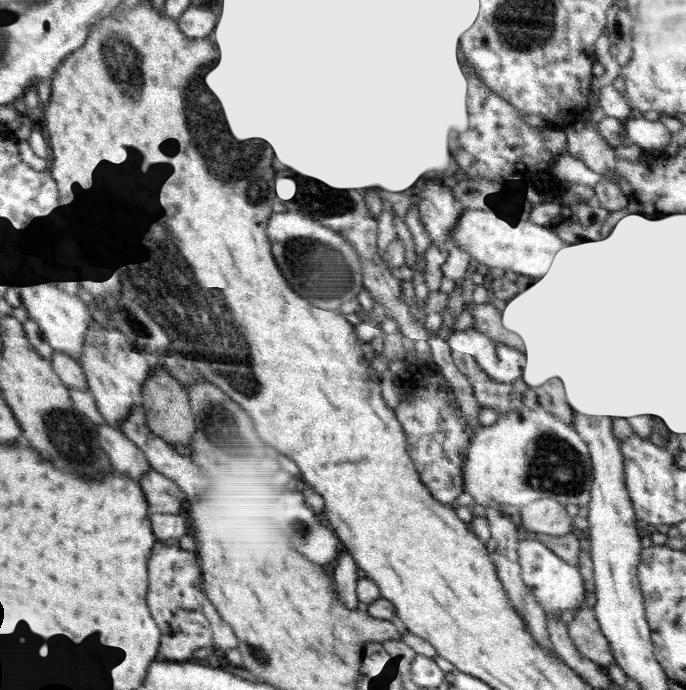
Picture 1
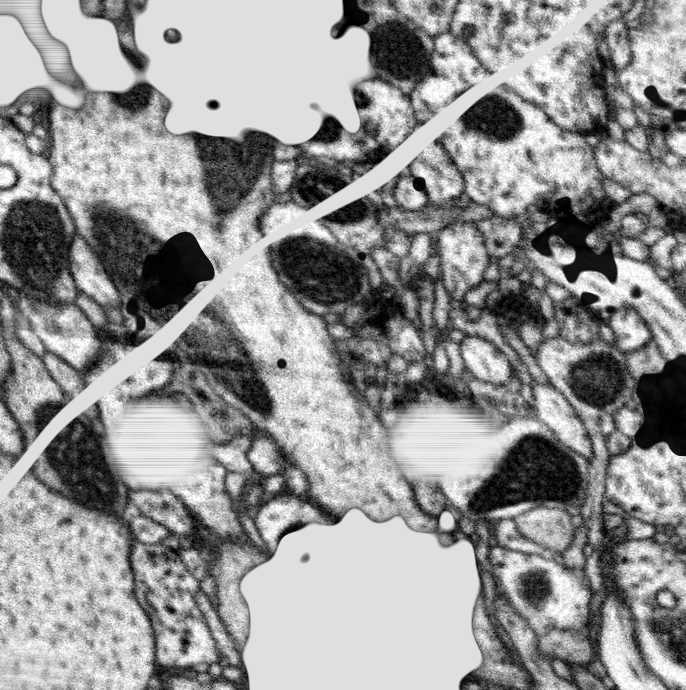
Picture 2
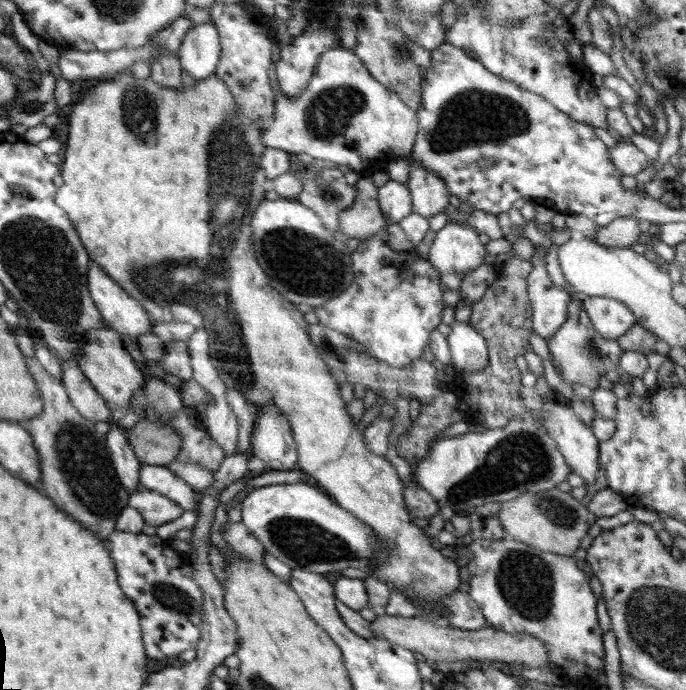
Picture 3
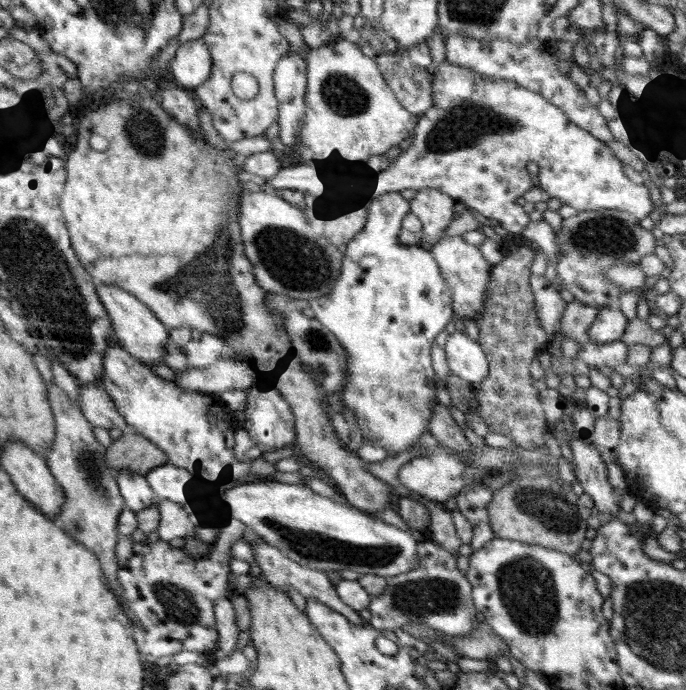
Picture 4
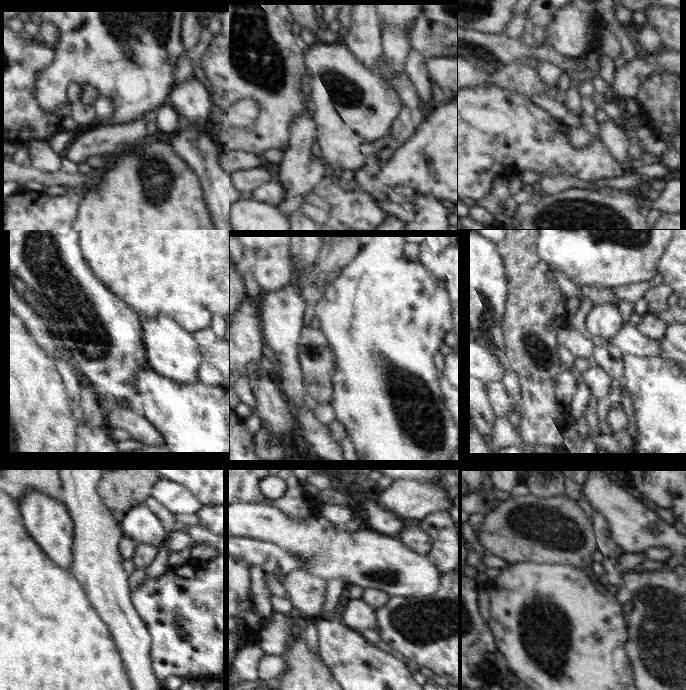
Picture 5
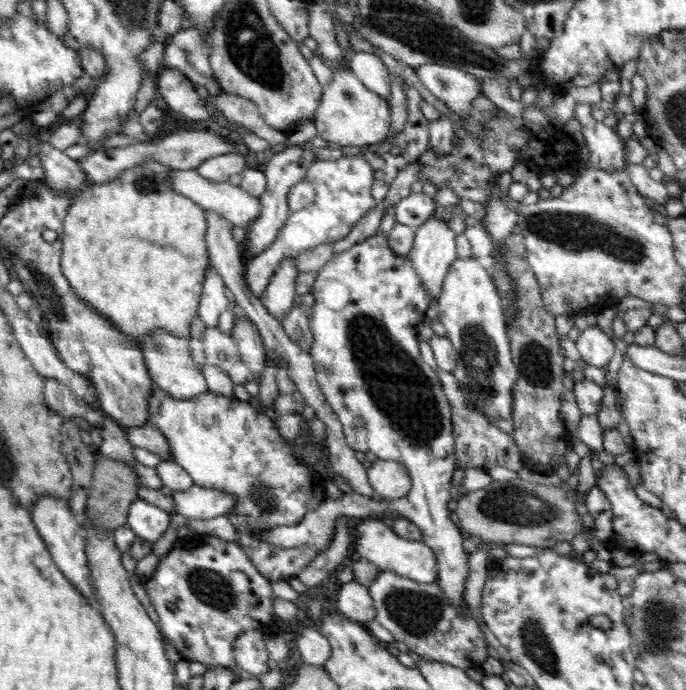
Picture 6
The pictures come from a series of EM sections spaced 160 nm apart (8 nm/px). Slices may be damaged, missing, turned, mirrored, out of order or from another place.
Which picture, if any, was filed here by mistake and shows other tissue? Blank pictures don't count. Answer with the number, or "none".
none

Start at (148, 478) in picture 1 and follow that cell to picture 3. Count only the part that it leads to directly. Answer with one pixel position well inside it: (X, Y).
(157, 510)

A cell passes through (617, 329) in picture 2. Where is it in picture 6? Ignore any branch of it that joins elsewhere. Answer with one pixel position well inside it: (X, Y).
(596, 347)

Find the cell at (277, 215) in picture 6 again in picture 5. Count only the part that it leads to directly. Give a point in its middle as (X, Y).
(301, 171)

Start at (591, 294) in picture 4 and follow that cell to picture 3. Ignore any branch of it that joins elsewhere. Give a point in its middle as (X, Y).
(623, 233)

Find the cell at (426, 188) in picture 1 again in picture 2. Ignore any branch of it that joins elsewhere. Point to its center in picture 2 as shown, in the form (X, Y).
(464, 259)

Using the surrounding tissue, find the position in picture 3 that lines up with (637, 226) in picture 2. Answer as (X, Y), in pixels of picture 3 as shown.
(628, 215)

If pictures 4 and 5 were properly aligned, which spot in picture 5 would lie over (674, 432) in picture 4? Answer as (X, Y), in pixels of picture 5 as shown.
(680, 416)

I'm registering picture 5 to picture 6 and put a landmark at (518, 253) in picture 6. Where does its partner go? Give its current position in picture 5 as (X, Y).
(524, 237)

